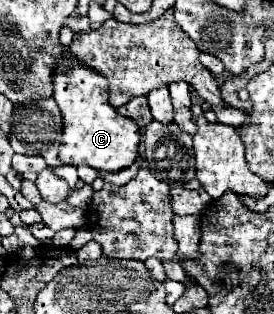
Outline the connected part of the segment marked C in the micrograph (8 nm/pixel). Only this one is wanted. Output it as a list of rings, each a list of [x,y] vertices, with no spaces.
[[[64,54],[54,66],[54,100],[62,112],[62,142],[58,158],[72,166],[92,166],[104,172],[128,168],[138,158],[140,128],[116,112],[108,102],[108,78],[82,66],[72,54]]]

